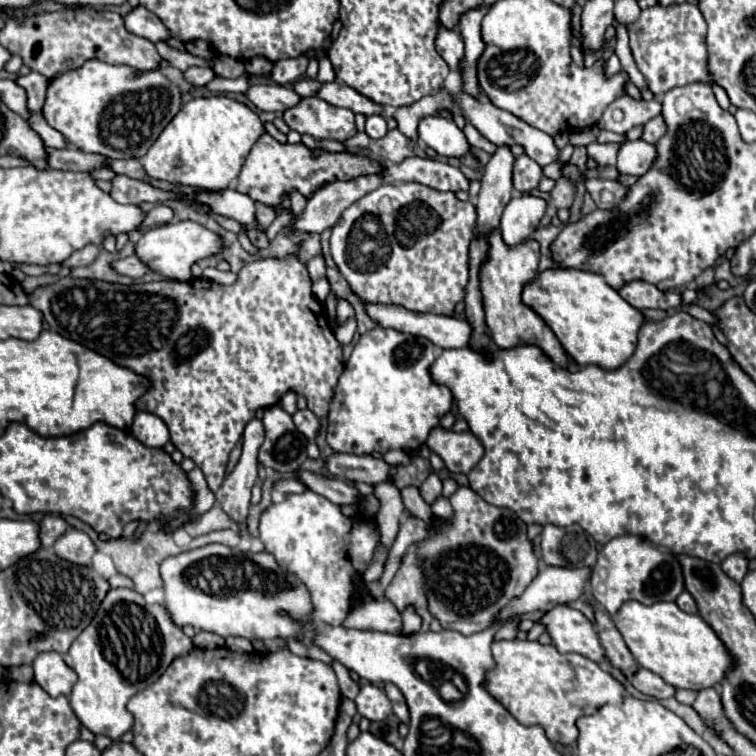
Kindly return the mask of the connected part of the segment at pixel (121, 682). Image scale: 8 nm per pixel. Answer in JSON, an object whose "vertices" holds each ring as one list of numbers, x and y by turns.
{"vertices":[[129,588,109,590,105,600,101,602,99,612,95,614,93,622,77,636,77,640,71,644,69,652,65,654,67,666,71,666,79,678,69,696,69,704,75,712,75,716,93,734,107,736,111,740,119,740,133,726,133,716,125,708,127,700,133,694,137,694,139,690,145,690,149,684,153,684,175,658,187,654,191,648,193,648,191,638,185,636,179,626,175,626,169,610,165,606,147,604,139,592,129,590]]}

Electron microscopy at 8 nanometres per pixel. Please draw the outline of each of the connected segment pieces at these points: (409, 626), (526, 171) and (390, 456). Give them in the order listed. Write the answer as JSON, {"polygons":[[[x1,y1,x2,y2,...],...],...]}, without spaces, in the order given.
{"polygons":[[[409,604,409,606,401,612,401,618,403,618,403,634,419,632,419,628,421,628,421,616,417,614,415,606]],[[527,154,519,156,513,166,513,188,517,192,531,192,541,180,541,166,533,162]],[[391,450,391,452,383,454,383,460,385,460,387,464,391,464,391,466,399,466,399,464,407,464,407,462,411,460,411,456,403,454,401,450]]]}

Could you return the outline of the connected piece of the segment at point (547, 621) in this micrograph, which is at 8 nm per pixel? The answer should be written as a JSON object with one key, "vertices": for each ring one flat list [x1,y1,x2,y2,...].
{"vertices":[[565,604,555,606,555,610,547,610,541,616,539,624,545,626,561,654,575,652,597,664,605,662,605,650,599,642,595,624,589,622,579,610]]}

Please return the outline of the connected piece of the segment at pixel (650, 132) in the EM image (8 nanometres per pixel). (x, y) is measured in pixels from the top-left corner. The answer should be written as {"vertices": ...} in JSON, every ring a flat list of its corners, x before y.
{"vertices":[[655,116,653,120,649,120,645,124,645,132,643,132,641,138,647,140,647,142,651,142,651,144,655,144,663,136,663,130,667,130,667,124,663,122,663,116]]}

